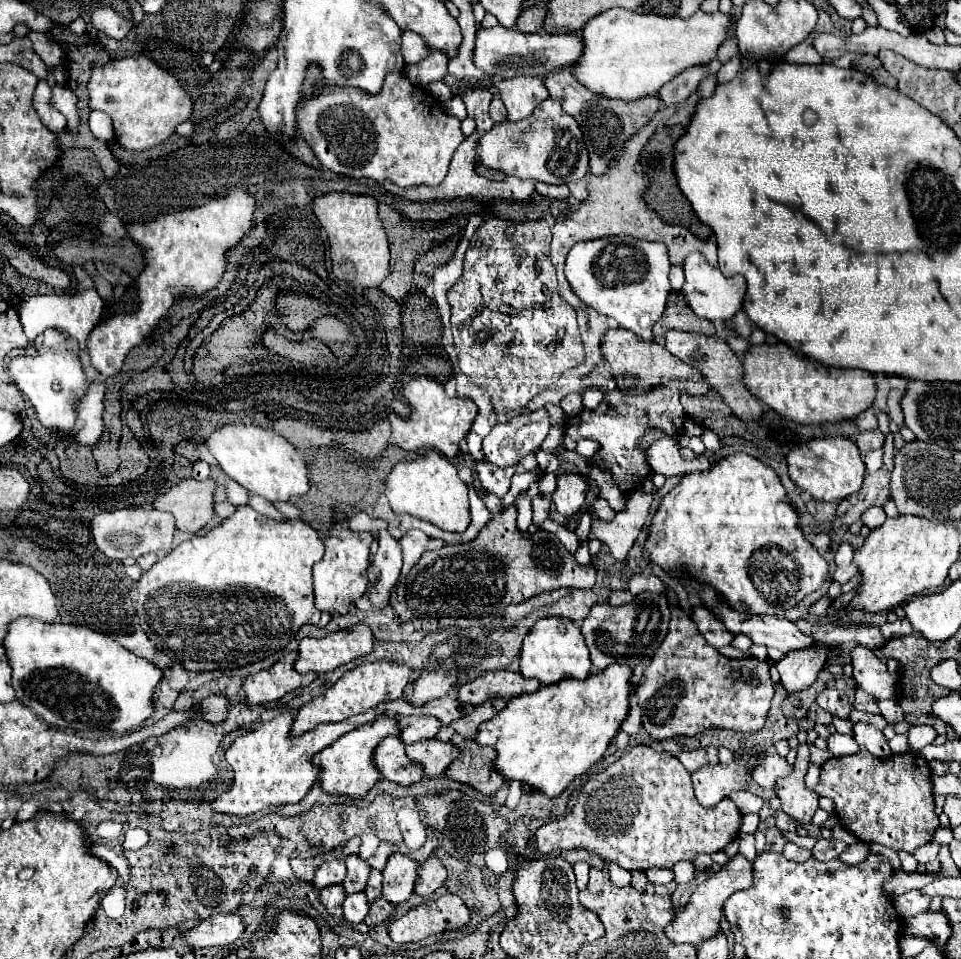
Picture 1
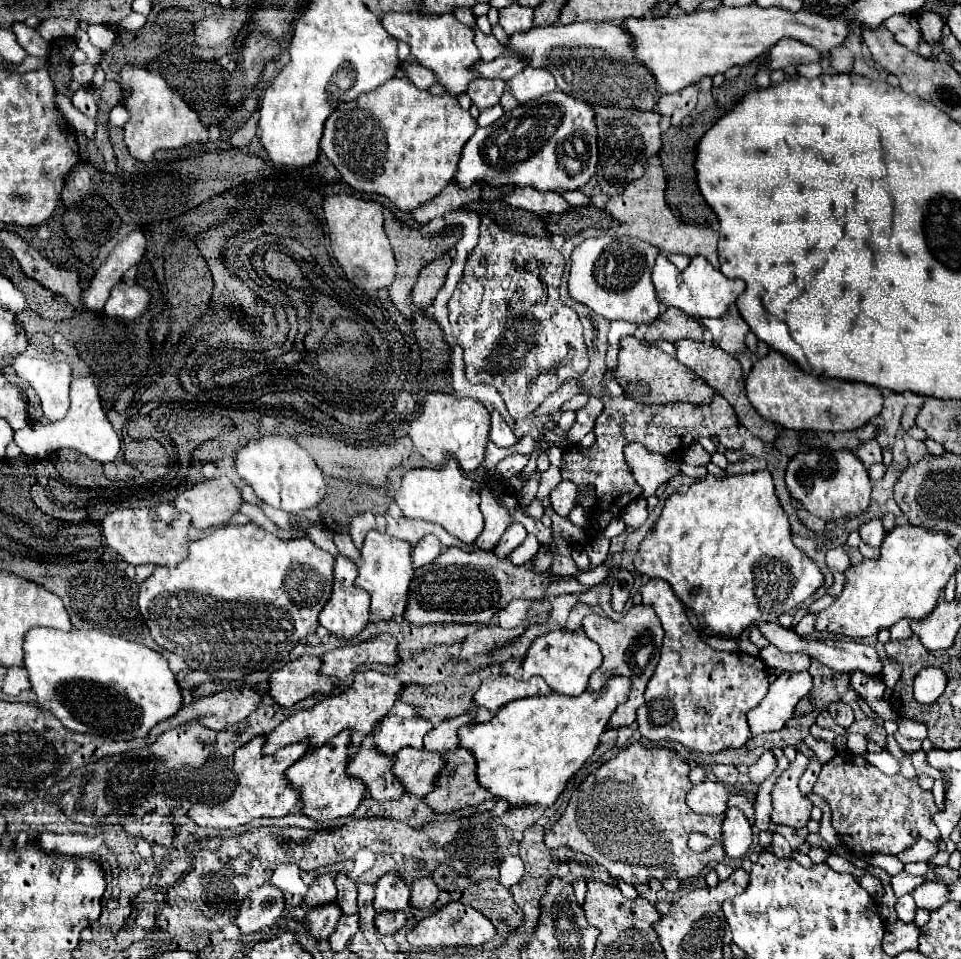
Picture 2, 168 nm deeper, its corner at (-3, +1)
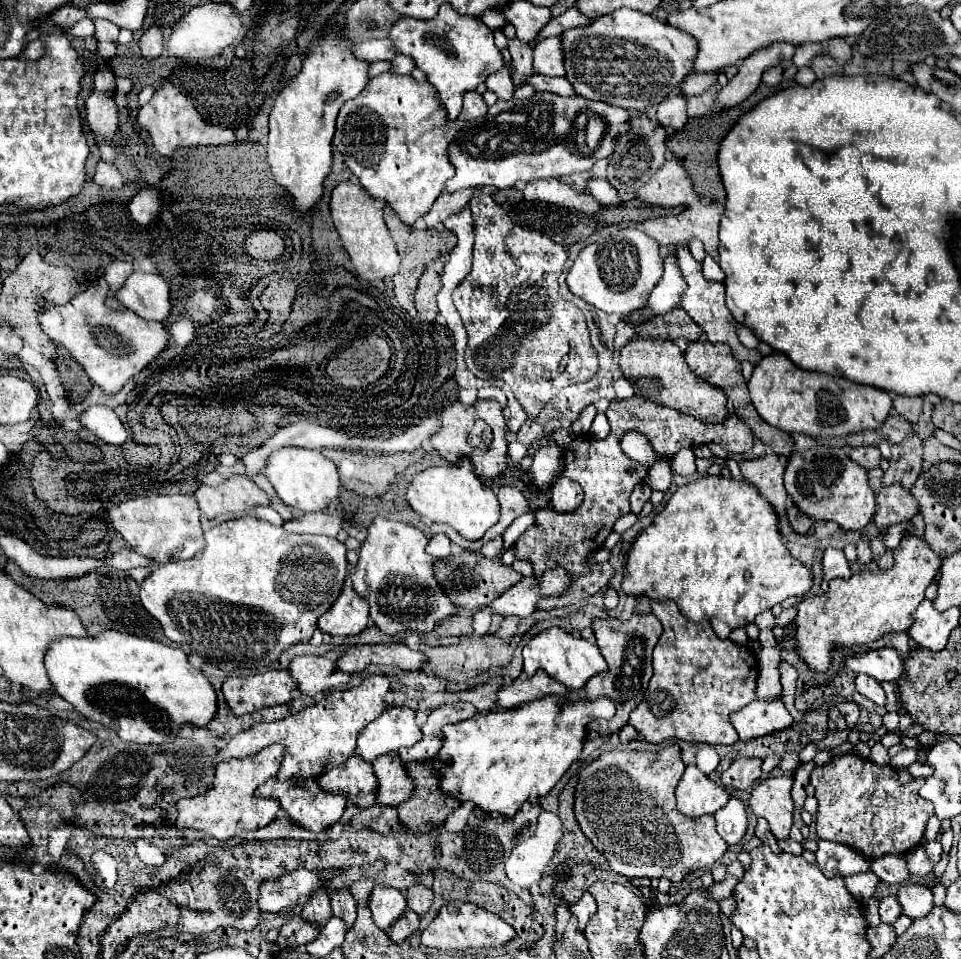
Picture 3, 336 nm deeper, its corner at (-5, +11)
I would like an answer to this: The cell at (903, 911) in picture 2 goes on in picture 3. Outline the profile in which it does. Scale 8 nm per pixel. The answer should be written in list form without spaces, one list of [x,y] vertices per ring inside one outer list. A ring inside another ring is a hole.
[[[889,895],[889,897],[883,897],[881,903],[879,903],[879,917],[883,923],[887,925],[893,925],[901,915],[901,907],[897,903],[897,897],[895,895]]]

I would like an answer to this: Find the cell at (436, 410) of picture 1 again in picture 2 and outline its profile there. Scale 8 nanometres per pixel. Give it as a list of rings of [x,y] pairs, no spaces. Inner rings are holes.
[[[433,391],[425,397],[423,413],[409,423],[407,437],[413,441],[413,447],[435,467],[445,465],[449,455],[453,455],[459,461],[461,469],[473,471],[483,463],[489,417],[489,411],[477,399],[455,399],[447,393]]]

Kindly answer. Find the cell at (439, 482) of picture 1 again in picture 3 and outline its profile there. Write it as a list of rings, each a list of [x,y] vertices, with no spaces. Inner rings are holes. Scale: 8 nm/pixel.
[[[461,459],[453,467],[431,467],[417,473],[407,489],[407,501],[413,511],[431,519],[433,523],[445,523],[469,541],[477,541],[489,527],[499,521],[499,501],[495,493],[481,483],[471,461]]]

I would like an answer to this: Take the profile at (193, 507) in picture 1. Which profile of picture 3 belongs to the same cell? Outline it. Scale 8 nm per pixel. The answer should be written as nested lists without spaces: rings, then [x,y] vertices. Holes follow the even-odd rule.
[[[235,475],[217,487],[201,485],[195,493],[201,511],[213,519],[225,513],[247,513],[257,505],[269,505],[269,495],[249,477]]]

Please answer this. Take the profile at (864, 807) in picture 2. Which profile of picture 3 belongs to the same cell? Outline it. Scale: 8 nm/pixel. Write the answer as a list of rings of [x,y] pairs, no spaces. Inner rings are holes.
[[[855,753],[837,755],[829,765],[815,767],[811,785],[819,803],[815,827],[819,839],[849,845],[869,861],[917,849],[923,841],[927,819],[933,815],[933,805],[919,797],[923,779],[901,785],[893,767],[879,767]]]

